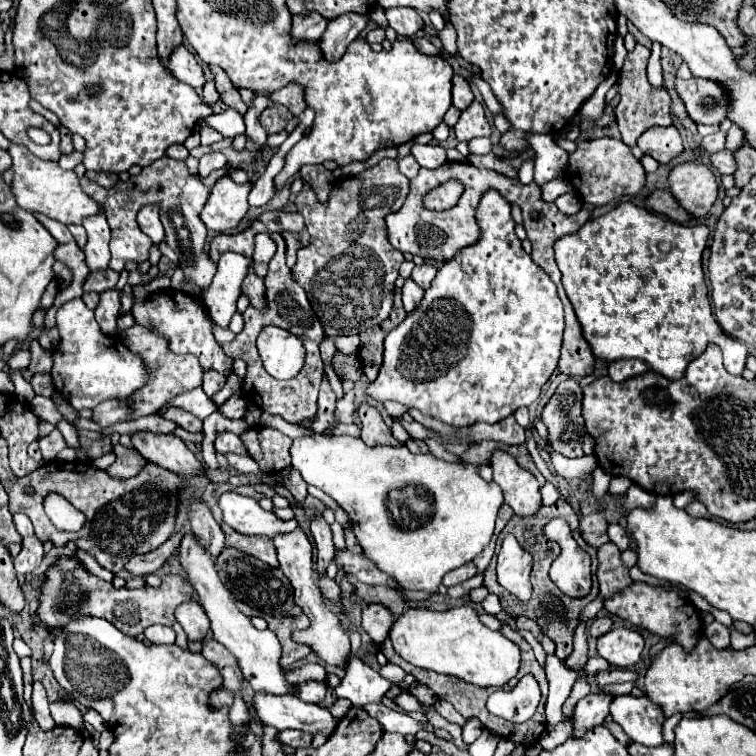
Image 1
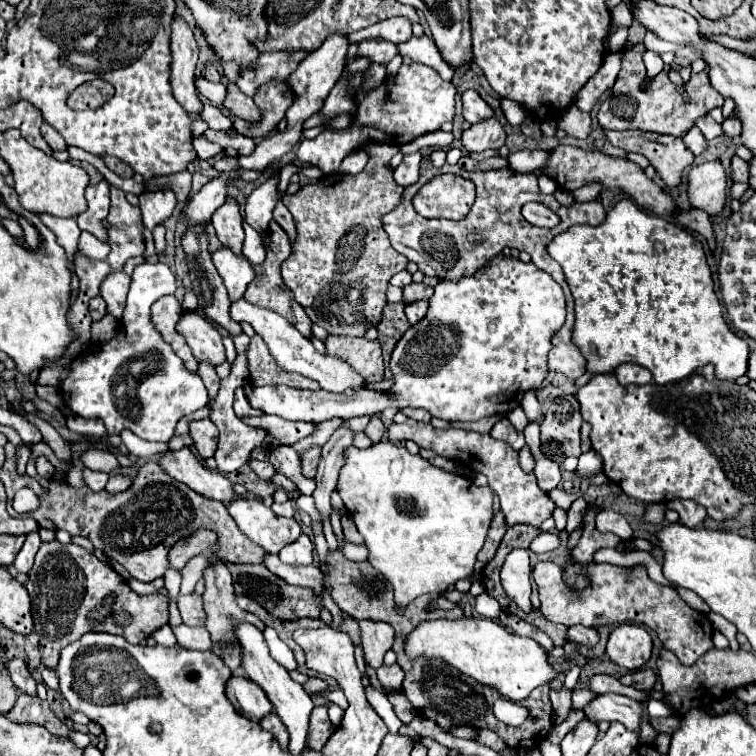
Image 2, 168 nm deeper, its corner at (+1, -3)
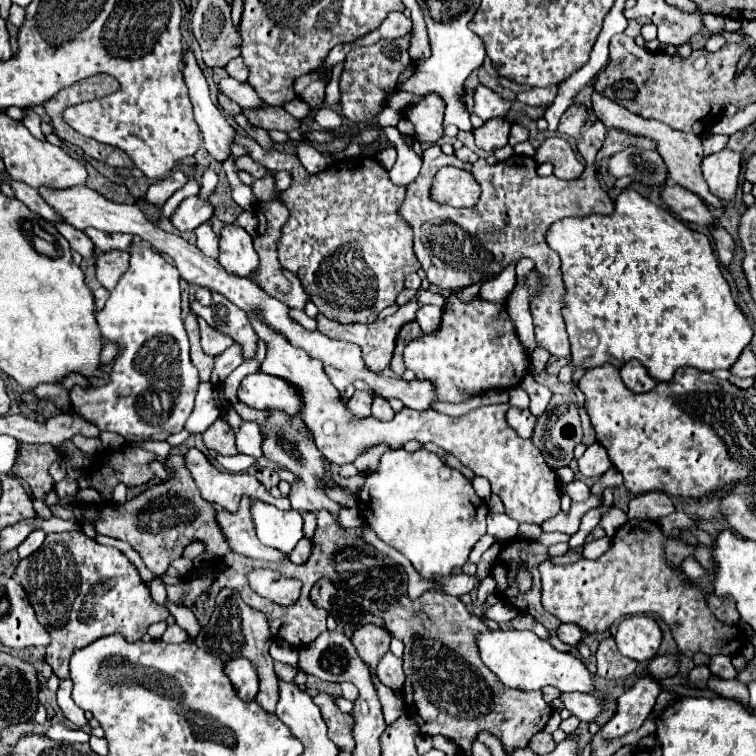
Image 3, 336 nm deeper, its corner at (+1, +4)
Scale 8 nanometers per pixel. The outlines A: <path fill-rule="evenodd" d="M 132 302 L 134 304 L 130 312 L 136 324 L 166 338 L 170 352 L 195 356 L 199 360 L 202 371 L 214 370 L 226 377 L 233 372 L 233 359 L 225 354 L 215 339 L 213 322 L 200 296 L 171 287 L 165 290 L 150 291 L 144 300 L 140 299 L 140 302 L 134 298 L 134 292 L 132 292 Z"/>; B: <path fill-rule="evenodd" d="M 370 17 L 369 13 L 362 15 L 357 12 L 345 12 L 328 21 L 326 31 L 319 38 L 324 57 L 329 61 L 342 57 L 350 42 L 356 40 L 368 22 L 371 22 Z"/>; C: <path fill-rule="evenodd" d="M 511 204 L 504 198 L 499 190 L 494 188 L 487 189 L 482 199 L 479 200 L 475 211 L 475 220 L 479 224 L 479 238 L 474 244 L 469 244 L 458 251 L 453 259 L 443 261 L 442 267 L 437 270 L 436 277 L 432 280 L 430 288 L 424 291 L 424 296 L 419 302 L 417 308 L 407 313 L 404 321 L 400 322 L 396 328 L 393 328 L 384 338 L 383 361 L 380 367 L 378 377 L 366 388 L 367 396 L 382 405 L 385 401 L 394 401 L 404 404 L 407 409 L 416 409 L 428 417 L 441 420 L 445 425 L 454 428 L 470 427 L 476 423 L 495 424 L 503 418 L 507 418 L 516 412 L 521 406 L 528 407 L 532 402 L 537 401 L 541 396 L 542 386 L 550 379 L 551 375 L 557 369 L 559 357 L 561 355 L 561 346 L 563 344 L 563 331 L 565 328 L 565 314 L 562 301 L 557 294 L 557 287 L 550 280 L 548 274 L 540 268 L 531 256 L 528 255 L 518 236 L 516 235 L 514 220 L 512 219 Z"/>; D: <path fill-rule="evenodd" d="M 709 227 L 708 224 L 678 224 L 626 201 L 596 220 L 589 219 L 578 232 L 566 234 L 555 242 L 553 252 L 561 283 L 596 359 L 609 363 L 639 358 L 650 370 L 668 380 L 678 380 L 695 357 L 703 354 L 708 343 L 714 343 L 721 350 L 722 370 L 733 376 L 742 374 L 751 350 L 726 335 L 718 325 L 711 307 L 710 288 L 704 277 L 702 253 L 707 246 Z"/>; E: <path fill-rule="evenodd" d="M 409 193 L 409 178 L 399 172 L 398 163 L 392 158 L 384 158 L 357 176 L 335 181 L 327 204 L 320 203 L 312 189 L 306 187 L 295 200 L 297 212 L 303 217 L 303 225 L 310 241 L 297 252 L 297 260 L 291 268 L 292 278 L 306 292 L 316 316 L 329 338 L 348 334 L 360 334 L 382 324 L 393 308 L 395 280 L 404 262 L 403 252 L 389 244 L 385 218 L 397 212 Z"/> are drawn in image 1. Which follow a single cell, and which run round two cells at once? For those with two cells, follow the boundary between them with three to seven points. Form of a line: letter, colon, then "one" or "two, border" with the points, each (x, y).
A: one
B: one
C: one
D: one
E: one

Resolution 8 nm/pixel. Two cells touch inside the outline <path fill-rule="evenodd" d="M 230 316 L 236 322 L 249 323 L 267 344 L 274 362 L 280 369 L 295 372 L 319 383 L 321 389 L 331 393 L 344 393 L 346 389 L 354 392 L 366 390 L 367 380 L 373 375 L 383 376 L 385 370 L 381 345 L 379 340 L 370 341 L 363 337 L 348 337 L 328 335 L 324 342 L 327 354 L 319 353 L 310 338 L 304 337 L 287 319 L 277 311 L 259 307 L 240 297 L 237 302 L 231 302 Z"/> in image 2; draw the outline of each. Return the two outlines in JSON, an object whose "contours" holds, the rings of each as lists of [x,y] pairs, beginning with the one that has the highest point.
{"contours":[[[[240,297],[237,302],[231,302],[230,316],[236,322],[244,321],[252,325],[256,333],[265,340],[271,356],[274,357],[274,362],[277,362],[280,369],[314,379],[319,383],[321,389],[331,393],[344,393],[346,389],[352,389],[354,392],[367,389],[368,381],[357,374],[353,366],[344,362],[344,359],[319,353],[310,338],[304,337],[302,332],[298,331],[286,317],[277,314],[277,311],[253,305],[245,298]]],[[[328,335],[326,341],[324,342],[325,347],[327,347],[326,352],[328,355],[344,359],[344,362],[353,366],[354,371],[357,371],[357,374],[368,379],[376,376],[383,376],[383,370],[385,370],[384,360],[381,345],[379,340],[375,339],[370,341],[363,337],[348,337],[348,336],[339,336],[339,335]]]]}

